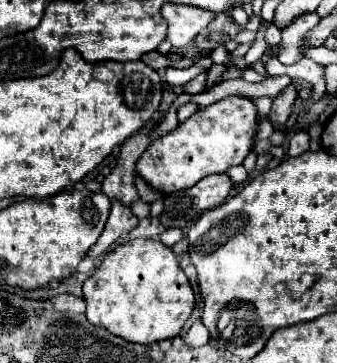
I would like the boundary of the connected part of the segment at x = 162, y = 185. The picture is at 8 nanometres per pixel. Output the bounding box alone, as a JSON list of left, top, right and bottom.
[136,96,256,194]

